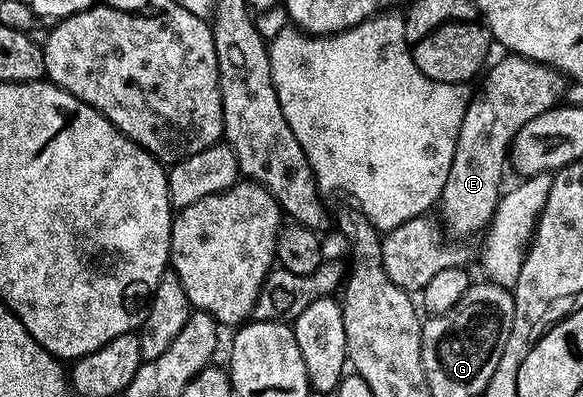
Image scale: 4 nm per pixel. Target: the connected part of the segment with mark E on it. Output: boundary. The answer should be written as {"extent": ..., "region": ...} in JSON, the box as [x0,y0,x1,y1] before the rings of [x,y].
{"extent":[438,54,566,238],"region":[[[515,54],[505,57],[487,69],[484,89],[468,101],[458,130],[454,162],[450,162],[450,174],[446,174],[446,186],[442,186],[438,216],[443,227],[456,238],[483,233],[491,224],[505,187],[504,168],[506,172],[512,139],[530,118],[557,107],[566,96],[566,80],[557,68]]]}

